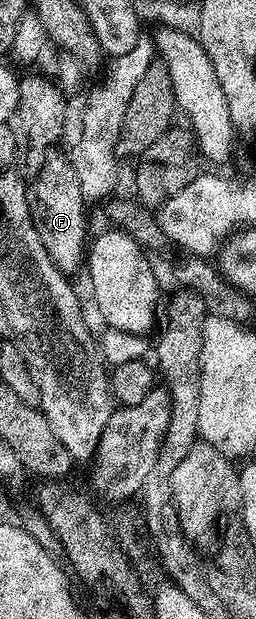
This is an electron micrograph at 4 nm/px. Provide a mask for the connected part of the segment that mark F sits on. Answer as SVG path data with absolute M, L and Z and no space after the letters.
M58 152L47 153L38 174L29 182L30 218L36 227L36 235L40 235L40 243L44 243L44 251L48 251L48 259L52 259L60 272L73 275L77 269L83 268L84 258L88 253L88 202L80 191L80 179L76 179L76 171L72 171L69 156L65 152Z

